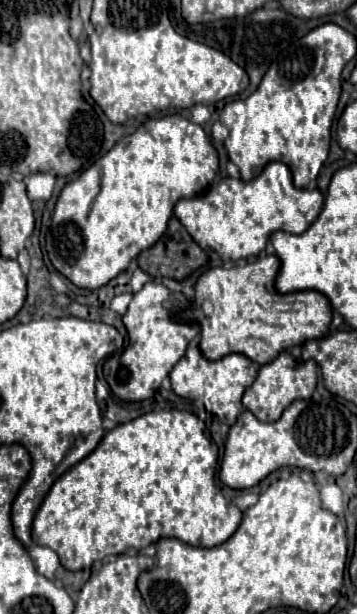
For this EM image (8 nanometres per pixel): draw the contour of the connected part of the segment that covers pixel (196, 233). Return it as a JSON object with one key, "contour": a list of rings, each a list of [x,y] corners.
{"contour":[[[274,161],[248,183],[226,177],[200,197],[180,199],[174,207],[174,215],[202,249],[216,251],[224,261],[238,261],[258,257],[270,235],[278,229],[292,235],[304,233],[320,215],[322,207],[324,195],[320,191],[296,189],[292,185],[290,169],[284,163]]]}

